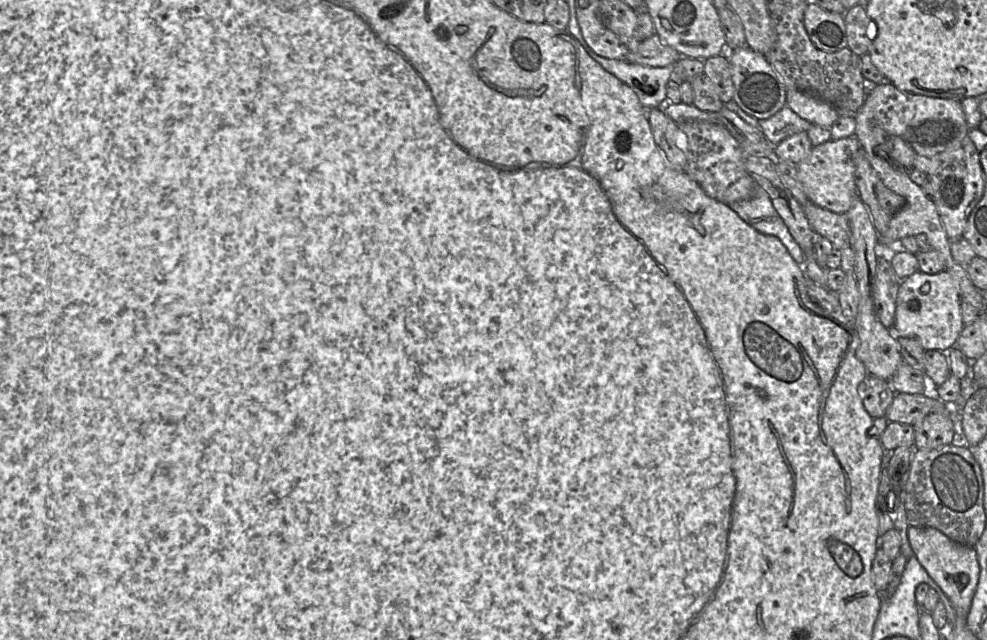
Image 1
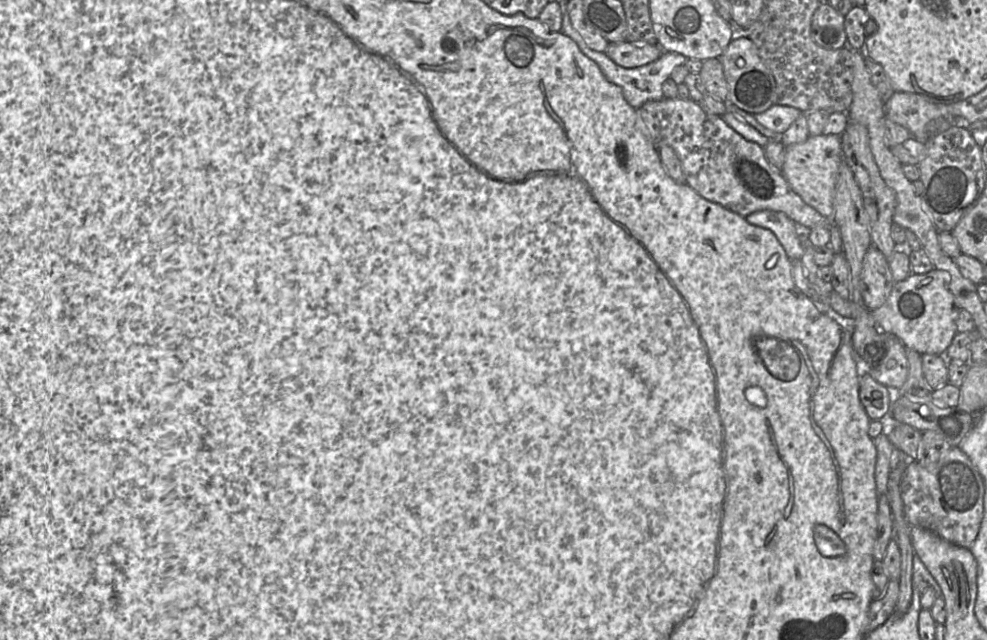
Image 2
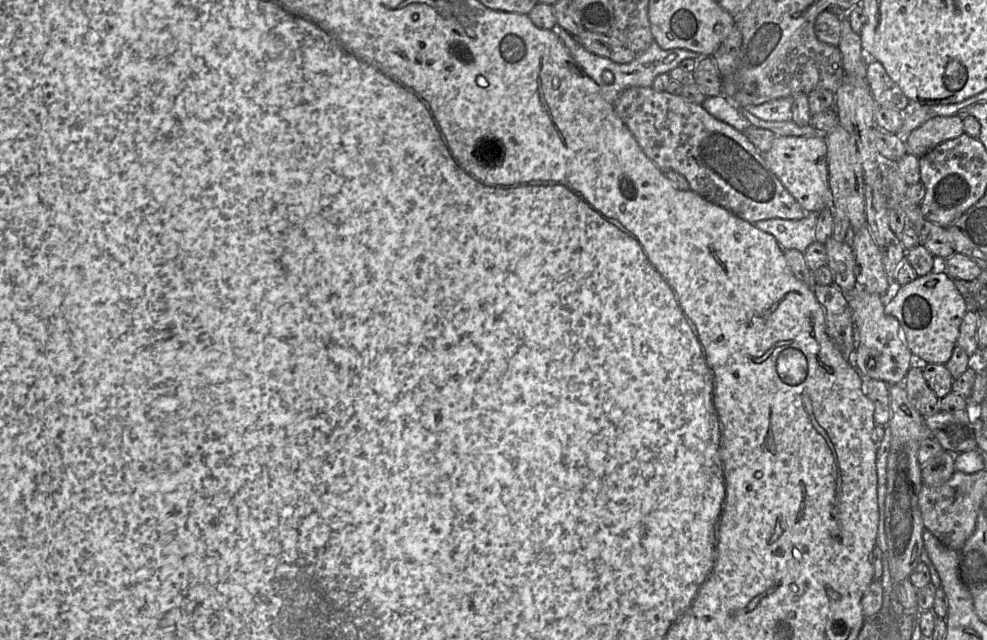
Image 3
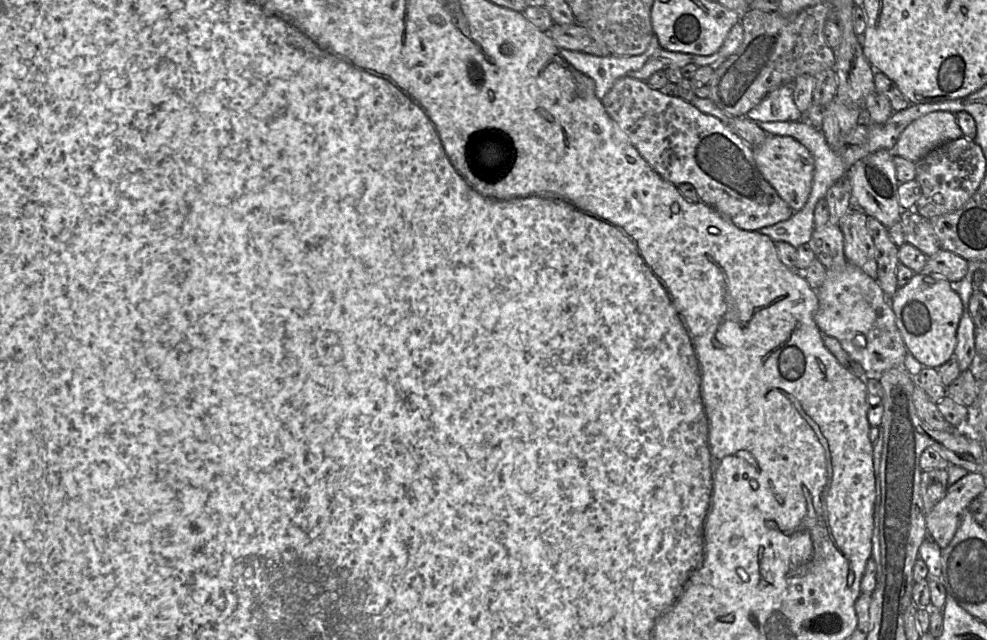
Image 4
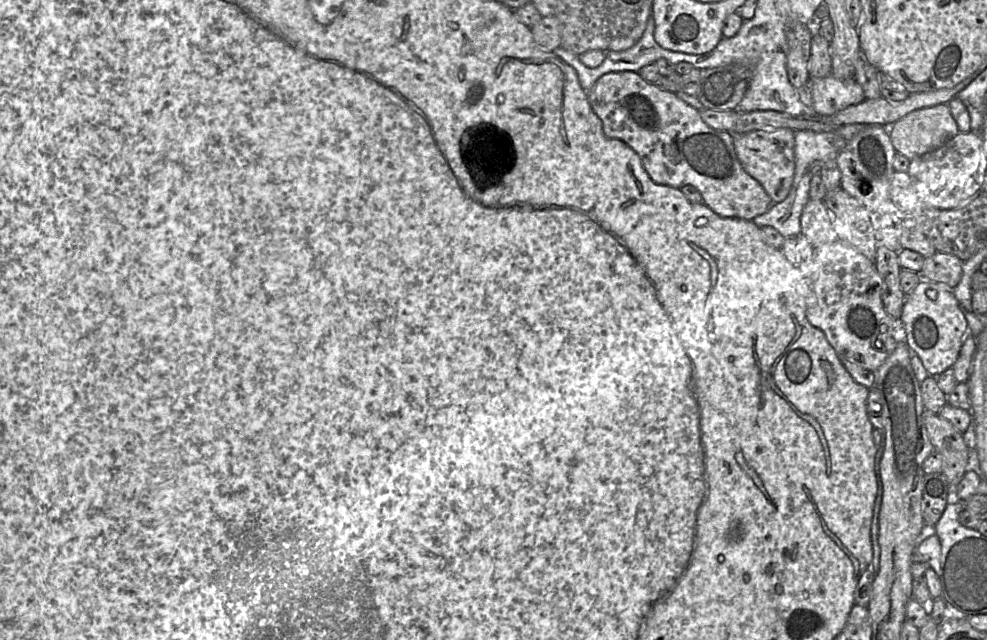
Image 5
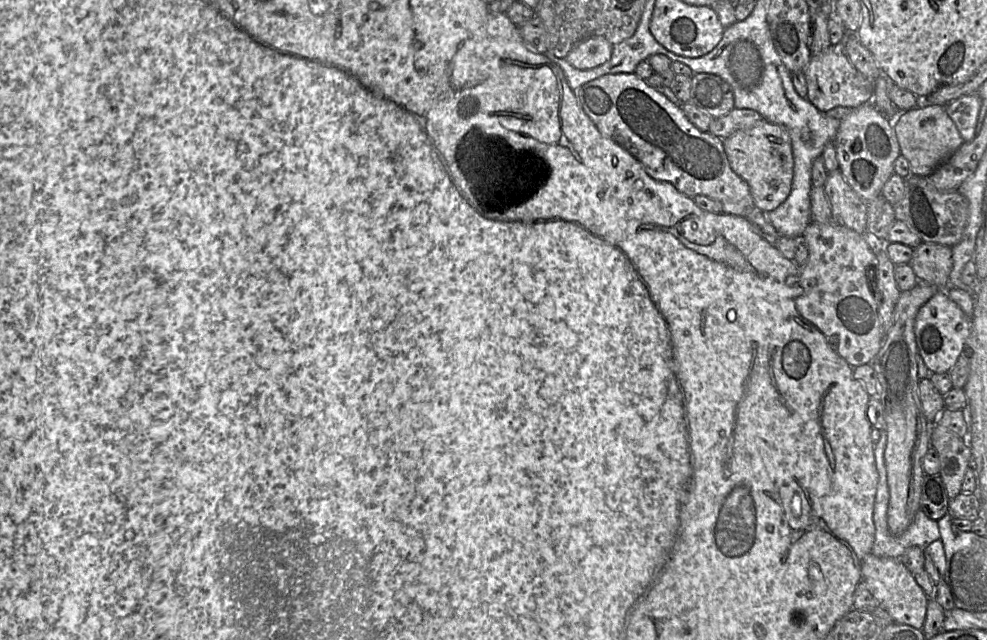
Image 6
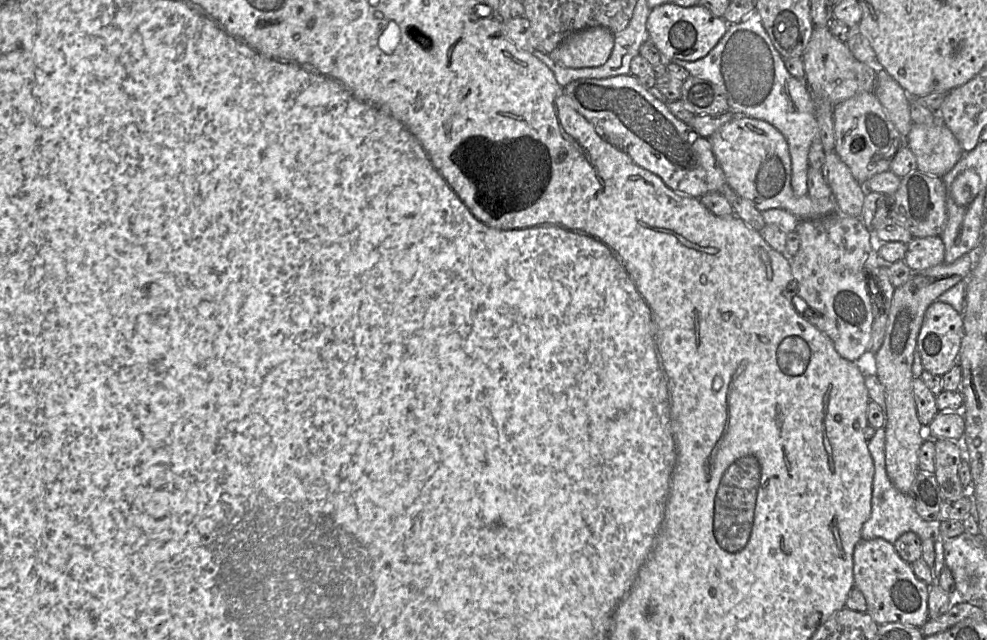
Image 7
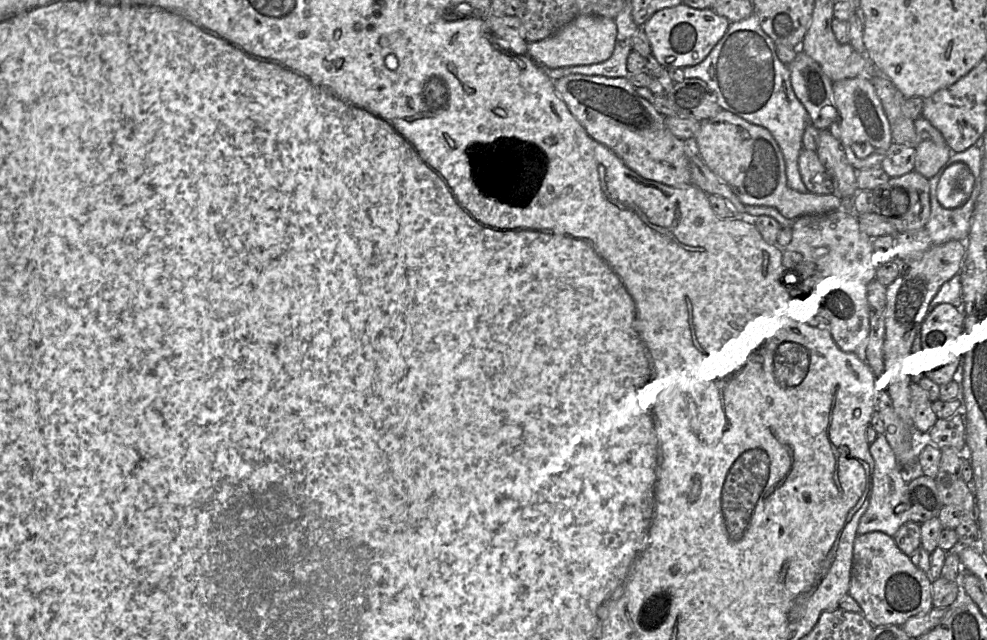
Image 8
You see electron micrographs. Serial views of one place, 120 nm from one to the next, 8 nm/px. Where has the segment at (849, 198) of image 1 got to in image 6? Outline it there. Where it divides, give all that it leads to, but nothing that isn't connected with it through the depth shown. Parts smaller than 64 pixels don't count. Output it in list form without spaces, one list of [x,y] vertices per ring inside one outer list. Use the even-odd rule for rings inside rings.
[[[763,121],[734,132],[723,139],[723,144],[732,170],[748,184],[757,209],[768,213],[787,199],[792,188],[794,159],[791,138],[784,127]]]

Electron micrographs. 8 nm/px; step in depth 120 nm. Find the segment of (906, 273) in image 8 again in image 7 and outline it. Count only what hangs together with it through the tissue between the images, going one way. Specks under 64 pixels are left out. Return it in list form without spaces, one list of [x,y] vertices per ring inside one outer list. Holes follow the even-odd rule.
[[[969,253],[953,263],[942,263],[924,270],[912,271],[909,280],[894,291],[883,344],[876,352],[877,376],[885,389],[885,461],[886,472],[891,483],[900,492],[909,494],[912,484],[920,472],[919,451],[926,439],[926,427],[917,414],[913,392],[912,365],[917,349],[917,339],[928,307],[939,296],[962,280],[971,271]]]

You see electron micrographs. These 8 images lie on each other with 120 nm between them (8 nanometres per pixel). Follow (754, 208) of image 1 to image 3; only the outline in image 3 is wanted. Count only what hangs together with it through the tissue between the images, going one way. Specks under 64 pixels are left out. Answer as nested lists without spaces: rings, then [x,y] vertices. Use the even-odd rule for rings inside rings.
[[[808,213],[802,219],[773,218],[761,220],[754,225],[772,234],[783,250],[797,249],[802,253],[815,241],[817,213]]]

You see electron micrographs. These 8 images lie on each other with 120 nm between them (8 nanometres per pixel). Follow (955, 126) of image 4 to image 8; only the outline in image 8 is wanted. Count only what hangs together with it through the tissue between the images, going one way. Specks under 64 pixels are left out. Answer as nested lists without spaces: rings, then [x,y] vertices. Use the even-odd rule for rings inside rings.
[[[920,141],[916,147],[915,171],[930,180],[947,164],[952,153],[947,144]]]

